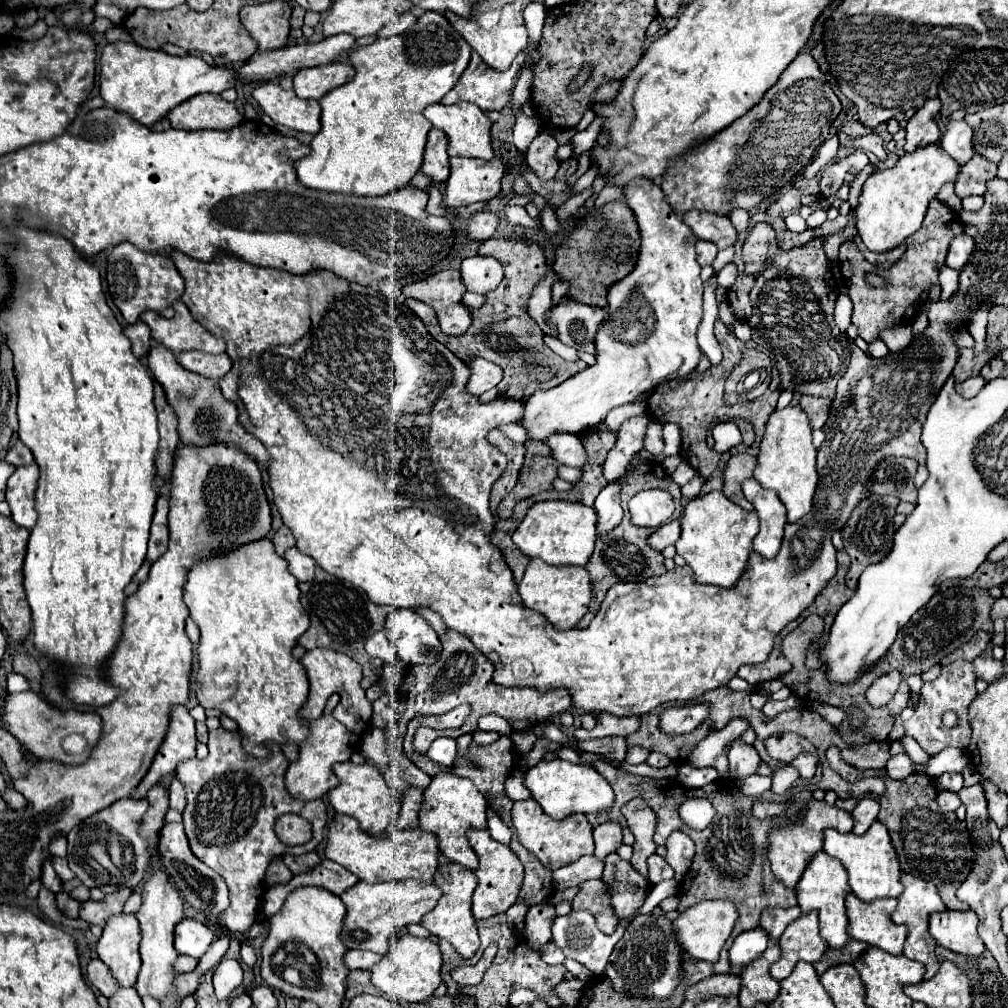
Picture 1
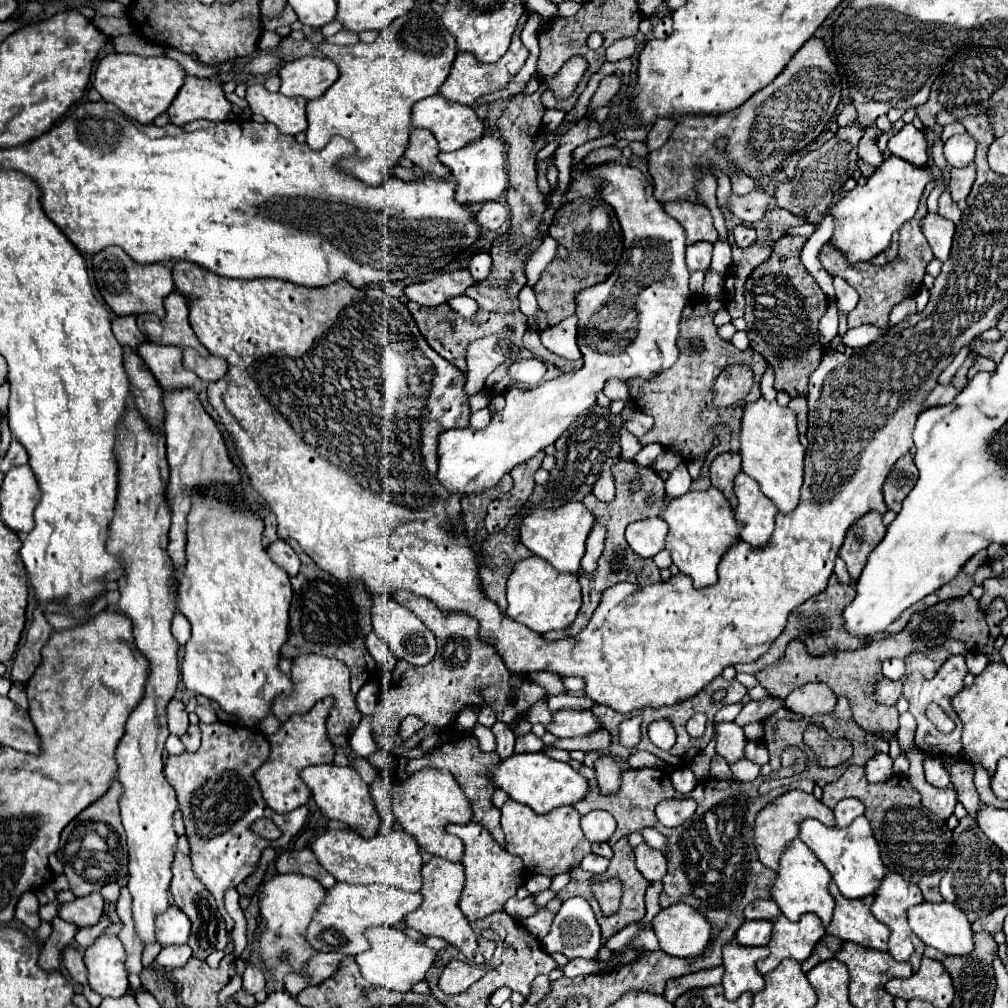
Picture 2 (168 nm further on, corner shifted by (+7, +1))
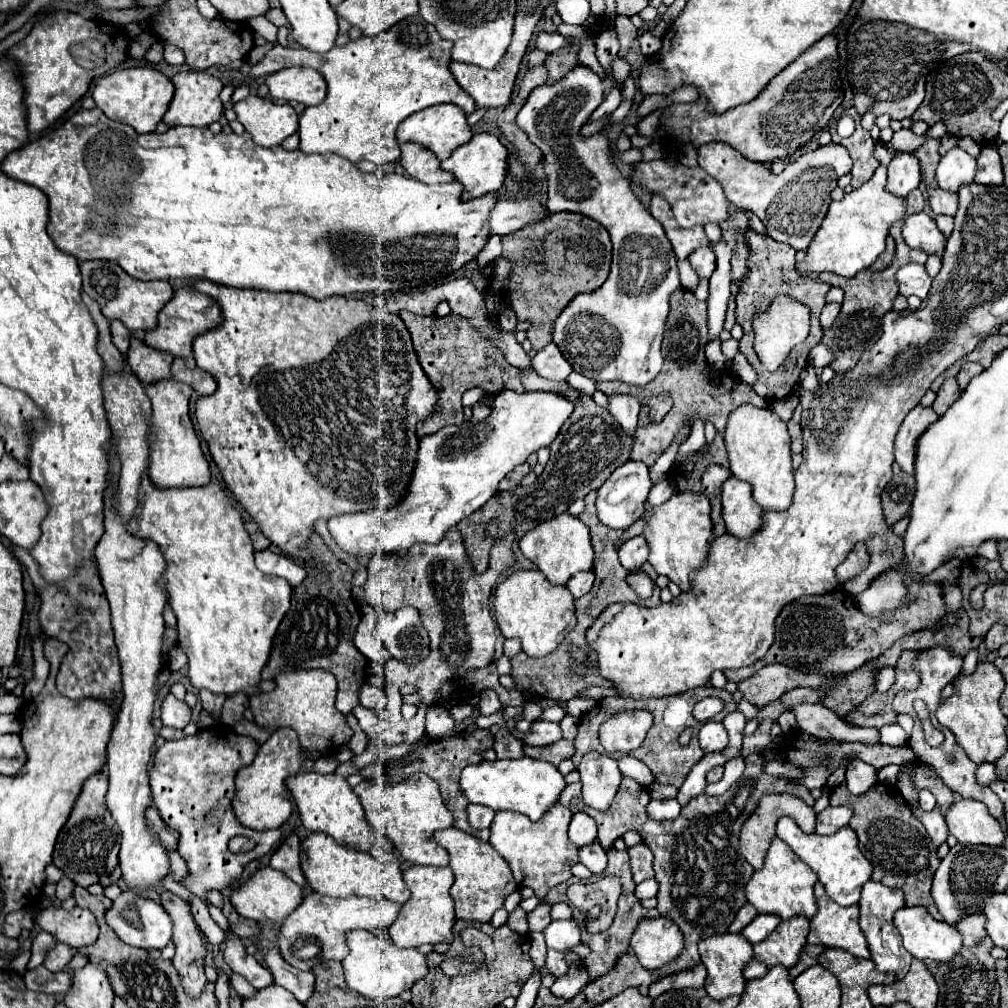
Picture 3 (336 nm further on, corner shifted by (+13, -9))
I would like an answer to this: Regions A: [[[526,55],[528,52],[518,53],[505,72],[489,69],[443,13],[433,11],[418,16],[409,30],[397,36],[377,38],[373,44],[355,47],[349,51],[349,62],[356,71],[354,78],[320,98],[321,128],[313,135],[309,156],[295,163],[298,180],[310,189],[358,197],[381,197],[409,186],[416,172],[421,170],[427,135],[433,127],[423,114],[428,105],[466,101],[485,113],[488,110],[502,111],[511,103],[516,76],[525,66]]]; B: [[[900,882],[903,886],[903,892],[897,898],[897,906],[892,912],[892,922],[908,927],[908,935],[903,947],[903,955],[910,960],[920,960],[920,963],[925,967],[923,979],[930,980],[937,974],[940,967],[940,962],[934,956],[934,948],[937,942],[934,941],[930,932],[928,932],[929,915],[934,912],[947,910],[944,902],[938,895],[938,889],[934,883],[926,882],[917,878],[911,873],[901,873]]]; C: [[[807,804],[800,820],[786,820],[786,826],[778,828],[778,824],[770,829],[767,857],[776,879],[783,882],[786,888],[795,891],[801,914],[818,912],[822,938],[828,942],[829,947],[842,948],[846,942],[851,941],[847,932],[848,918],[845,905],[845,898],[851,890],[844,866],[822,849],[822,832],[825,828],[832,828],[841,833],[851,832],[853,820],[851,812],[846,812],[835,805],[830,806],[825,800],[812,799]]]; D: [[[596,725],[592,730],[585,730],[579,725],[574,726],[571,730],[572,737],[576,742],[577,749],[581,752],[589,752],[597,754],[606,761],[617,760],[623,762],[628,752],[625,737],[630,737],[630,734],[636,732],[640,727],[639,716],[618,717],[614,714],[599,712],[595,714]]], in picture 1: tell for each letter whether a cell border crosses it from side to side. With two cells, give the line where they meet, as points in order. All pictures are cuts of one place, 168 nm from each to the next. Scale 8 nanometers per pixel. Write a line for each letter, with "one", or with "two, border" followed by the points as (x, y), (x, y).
A: two, border (473, 52), (459, 78), (439, 100), (440, 102)
B: one
C: two, border (822, 850), (816, 852), (806, 862), (805, 868), (795, 885), (795, 890)
D: two, border (624, 737), (605, 736), (580, 739), (576, 742)

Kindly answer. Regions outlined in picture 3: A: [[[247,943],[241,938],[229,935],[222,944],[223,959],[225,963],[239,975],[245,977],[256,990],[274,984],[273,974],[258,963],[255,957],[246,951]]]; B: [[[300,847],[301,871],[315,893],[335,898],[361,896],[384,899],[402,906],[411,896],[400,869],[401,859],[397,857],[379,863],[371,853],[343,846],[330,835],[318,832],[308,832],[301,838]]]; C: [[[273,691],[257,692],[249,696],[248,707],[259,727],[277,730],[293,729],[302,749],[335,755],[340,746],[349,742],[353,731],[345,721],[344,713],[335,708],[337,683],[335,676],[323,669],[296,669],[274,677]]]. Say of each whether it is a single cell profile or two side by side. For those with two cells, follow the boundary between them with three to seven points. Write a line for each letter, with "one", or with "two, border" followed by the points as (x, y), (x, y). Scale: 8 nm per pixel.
A: one
B: one
C: one

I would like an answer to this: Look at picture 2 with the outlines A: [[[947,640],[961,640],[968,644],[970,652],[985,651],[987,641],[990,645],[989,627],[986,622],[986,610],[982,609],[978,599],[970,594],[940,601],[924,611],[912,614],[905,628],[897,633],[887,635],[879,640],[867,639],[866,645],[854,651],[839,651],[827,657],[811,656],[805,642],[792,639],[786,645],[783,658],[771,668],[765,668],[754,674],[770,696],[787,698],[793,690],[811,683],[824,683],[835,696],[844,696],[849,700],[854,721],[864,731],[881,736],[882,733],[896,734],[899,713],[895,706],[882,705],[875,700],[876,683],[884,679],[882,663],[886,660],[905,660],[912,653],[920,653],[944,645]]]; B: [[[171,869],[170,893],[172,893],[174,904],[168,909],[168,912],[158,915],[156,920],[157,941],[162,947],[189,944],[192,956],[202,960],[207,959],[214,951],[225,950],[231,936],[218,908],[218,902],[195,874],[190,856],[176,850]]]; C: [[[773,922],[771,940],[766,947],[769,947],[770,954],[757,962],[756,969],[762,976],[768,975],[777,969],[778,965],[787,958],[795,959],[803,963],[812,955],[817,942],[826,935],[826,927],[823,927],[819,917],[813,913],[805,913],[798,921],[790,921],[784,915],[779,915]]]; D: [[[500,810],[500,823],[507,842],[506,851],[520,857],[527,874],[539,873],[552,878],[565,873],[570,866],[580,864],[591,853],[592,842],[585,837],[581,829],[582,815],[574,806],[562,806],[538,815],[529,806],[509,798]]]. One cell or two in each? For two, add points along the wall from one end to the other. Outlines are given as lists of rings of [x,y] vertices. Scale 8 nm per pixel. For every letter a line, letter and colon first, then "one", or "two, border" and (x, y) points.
A: one
B: two, border (174, 903), (191, 924), (188, 943)
C: one
D: one

